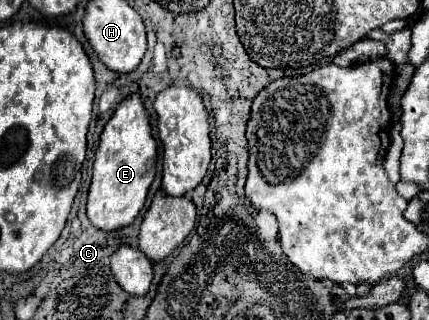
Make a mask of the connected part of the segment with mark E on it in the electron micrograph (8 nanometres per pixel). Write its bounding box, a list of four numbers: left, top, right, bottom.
[87,93,157,231]

